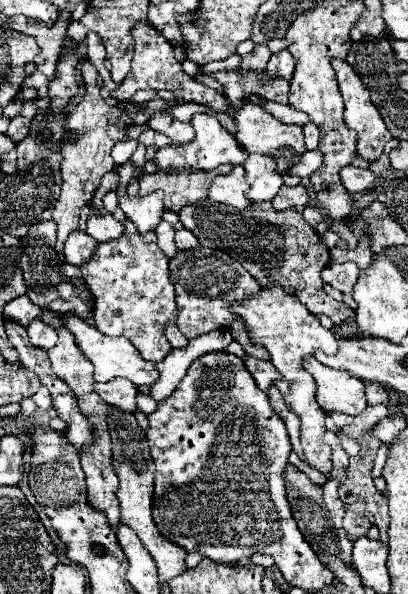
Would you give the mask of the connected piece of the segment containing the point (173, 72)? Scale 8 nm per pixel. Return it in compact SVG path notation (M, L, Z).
M140 20L134 28L132 28L132 36L134 36L134 58L132 58L132 70L130 74L118 84L118 88L114 88L110 92L112 98L120 100L120 102L126 102L130 100L138 90L144 90L144 88L154 88L154 90L172 90L176 94L178 100L186 100L186 102L198 102L198 104L208 104L210 108L218 110L218 112L226 112L228 110L228 100L200 84L196 78L190 78L188 74L182 72L182 64L174 58L174 48L172 44L148 22L148 20Z

